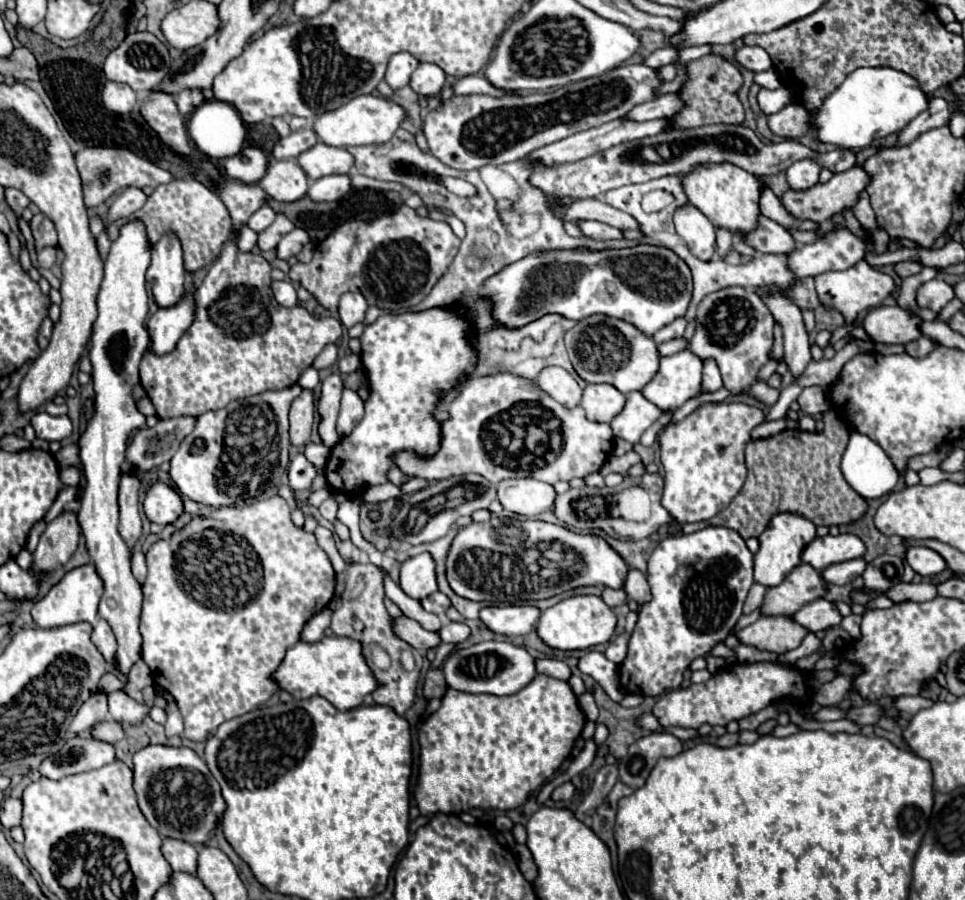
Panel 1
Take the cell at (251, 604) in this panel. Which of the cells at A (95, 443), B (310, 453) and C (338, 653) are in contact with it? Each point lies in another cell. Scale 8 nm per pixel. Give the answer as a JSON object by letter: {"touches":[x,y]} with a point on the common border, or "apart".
{"A":{"touches":[139,621]},"B":"apart","C":{"touches":[279,664]}}

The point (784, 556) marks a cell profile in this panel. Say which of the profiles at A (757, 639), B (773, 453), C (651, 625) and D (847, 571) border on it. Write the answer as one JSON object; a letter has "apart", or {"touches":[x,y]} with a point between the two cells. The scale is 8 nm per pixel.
{"A":"apart","B":{"touches":[789,512]},"C":{"touches":[753,568]},"D":"apart"}

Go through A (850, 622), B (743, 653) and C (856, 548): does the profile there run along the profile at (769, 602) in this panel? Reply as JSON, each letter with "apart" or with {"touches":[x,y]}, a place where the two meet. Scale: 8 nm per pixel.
{"A":"apart","B":"apart","C":{"touches":[811,566]}}

